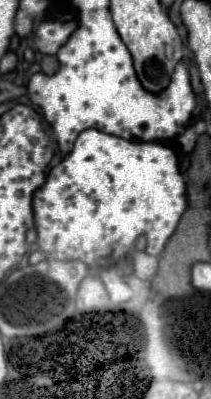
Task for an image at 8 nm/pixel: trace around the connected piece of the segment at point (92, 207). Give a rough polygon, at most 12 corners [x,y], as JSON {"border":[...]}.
{"border":[[85,129],[33,211],[41,251],[159,255],[188,205],[163,143]]}

